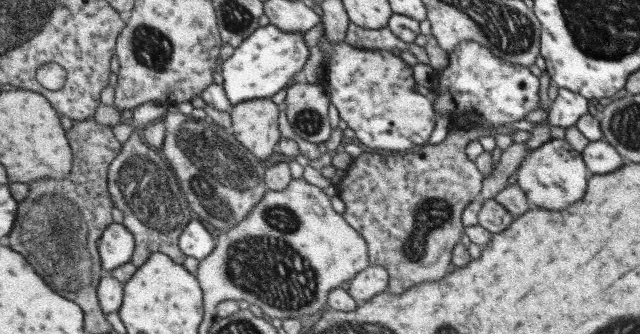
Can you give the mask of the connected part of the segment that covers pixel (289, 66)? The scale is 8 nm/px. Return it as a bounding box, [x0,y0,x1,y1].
[218,24,308,106]

